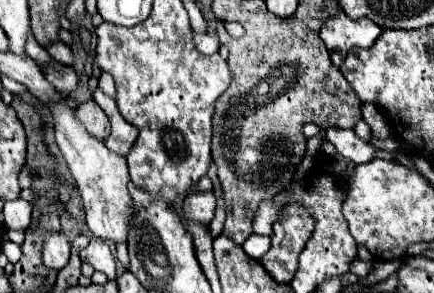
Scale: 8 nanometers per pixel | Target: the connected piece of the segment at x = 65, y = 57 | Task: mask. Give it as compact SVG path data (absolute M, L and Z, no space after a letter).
M63 41L51 45L47 51L49 51L49 55L51 55L55 61L59 61L59 63L63 63L63 65L73 65L73 51L71 51L71 47L65 45Z

